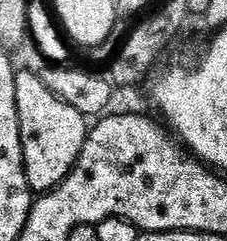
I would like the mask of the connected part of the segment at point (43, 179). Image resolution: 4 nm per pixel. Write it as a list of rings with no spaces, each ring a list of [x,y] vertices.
[[[37,73],[18,74],[16,82],[18,92],[18,114],[22,117],[22,147],[26,153],[26,175],[30,180],[31,189],[36,192],[47,192],[59,186],[74,169],[81,156],[88,135],[87,115],[81,114],[76,108],[58,97]]]

